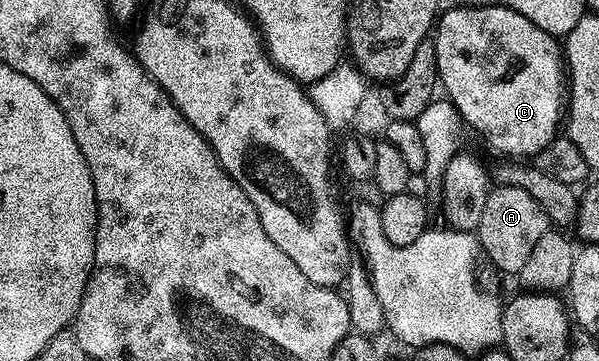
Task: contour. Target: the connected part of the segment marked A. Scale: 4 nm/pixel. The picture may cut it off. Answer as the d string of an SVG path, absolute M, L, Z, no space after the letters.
M498 185L489 192L476 230L478 246L481 254L490 258L492 266L499 267L504 274L514 277L524 269L536 241L540 241L540 237L544 237L544 233L551 230L551 227L544 209L531 194L519 187Z

